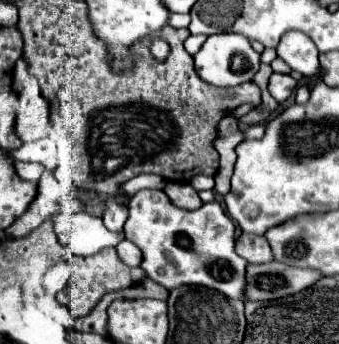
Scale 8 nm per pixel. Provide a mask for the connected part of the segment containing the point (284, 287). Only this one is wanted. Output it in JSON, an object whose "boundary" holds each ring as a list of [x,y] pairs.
{"boundary":[[[271,261],[267,265],[247,267],[247,297],[249,301],[271,301],[295,295],[323,277],[317,269],[299,269]]]}

